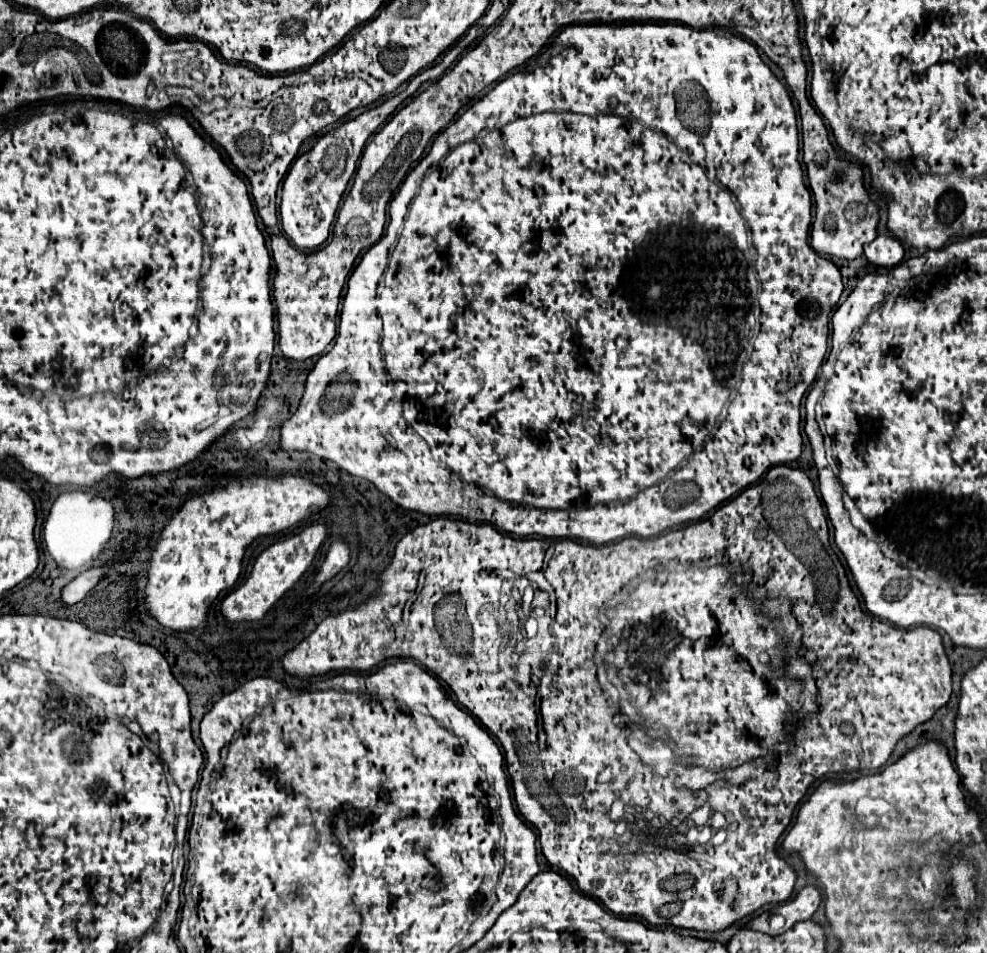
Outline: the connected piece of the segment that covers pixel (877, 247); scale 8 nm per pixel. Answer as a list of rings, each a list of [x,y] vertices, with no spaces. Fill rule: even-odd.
[[[877,236],[873,242],[865,244],[865,256],[871,264],[879,268],[893,268],[903,260],[903,246],[893,236]]]

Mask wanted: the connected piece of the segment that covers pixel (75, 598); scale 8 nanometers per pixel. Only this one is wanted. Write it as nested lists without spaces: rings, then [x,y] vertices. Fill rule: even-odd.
[[[91,568],[91,570],[87,570],[87,572],[83,572],[83,574],[79,574],[71,584],[67,584],[63,590],[61,590],[61,600],[65,602],[65,604],[77,604],[79,600],[83,600],[85,598],[85,594],[101,580],[101,576],[105,574],[107,570],[103,570],[103,568]]]

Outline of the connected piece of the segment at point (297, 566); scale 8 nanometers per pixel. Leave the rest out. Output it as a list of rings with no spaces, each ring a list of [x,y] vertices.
[[[315,524],[315,526],[307,526],[305,530],[301,530],[295,536],[285,538],[283,542],[275,542],[275,544],[267,546],[257,556],[249,578],[223,600],[221,614],[225,616],[225,620],[229,620],[229,622],[257,622],[257,620],[265,618],[265,614],[273,608],[273,604],[287,590],[291,590],[301,580],[301,576],[309,570],[313,558],[317,556],[317,550],[325,542],[325,538],[327,538],[327,526]]]

